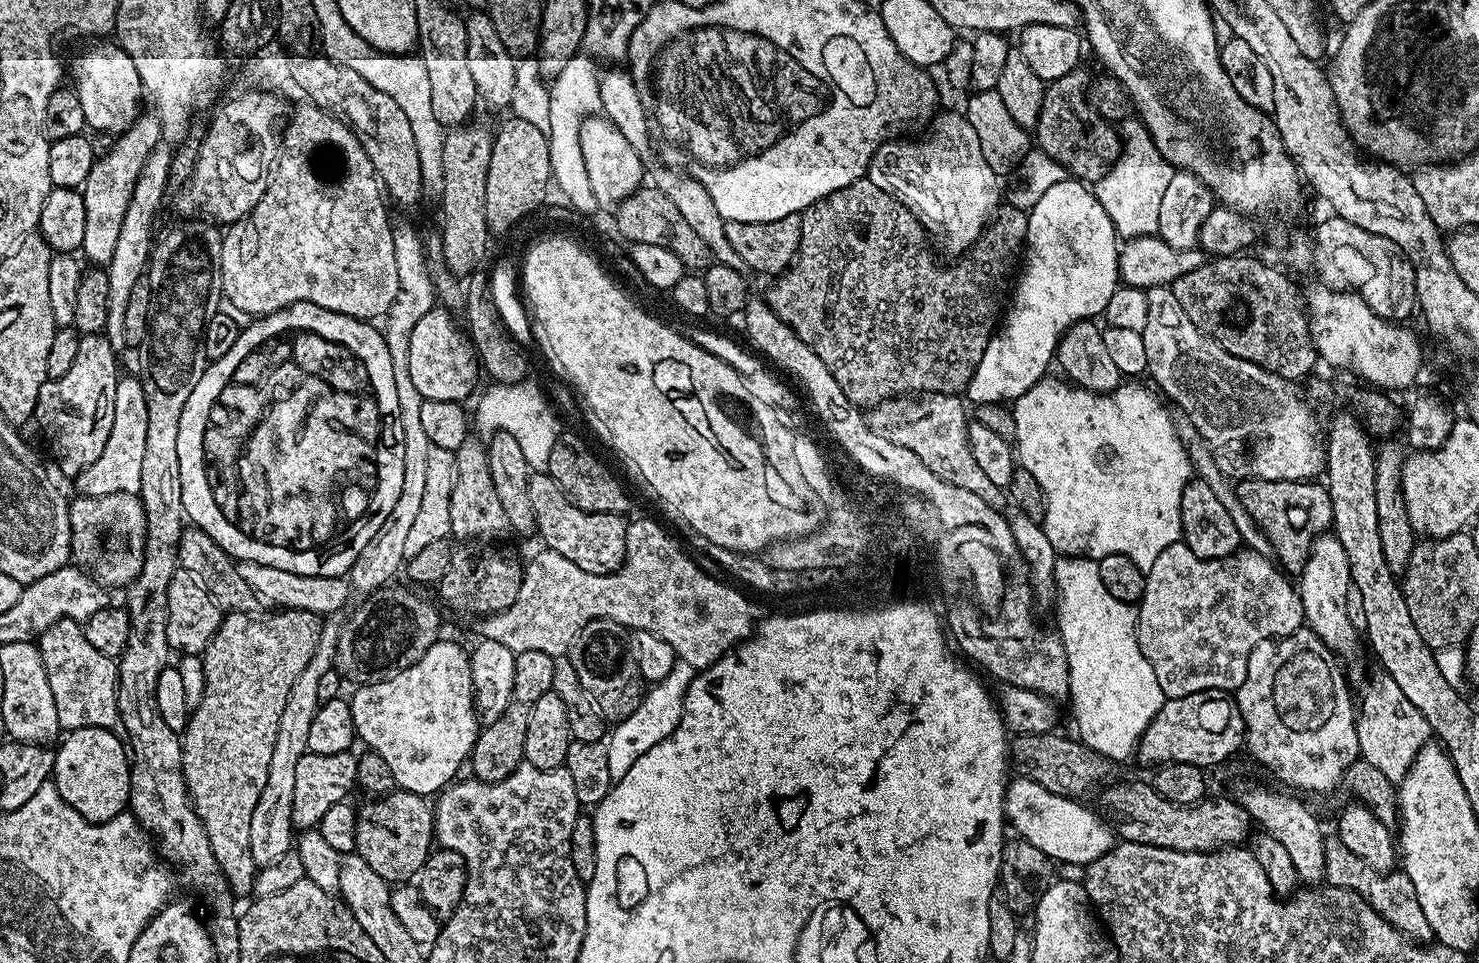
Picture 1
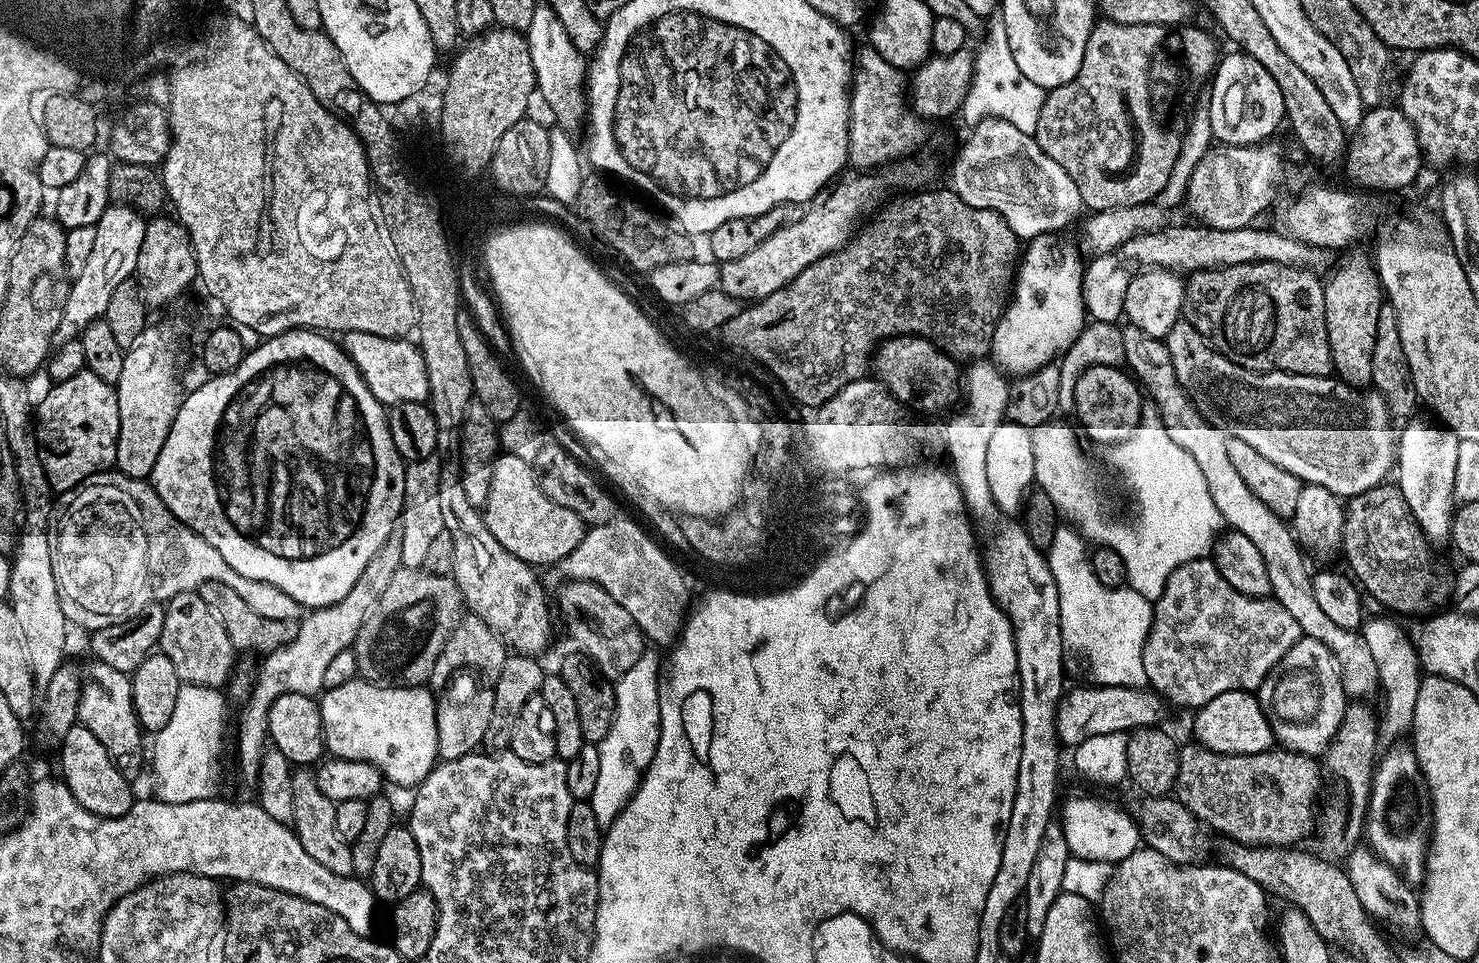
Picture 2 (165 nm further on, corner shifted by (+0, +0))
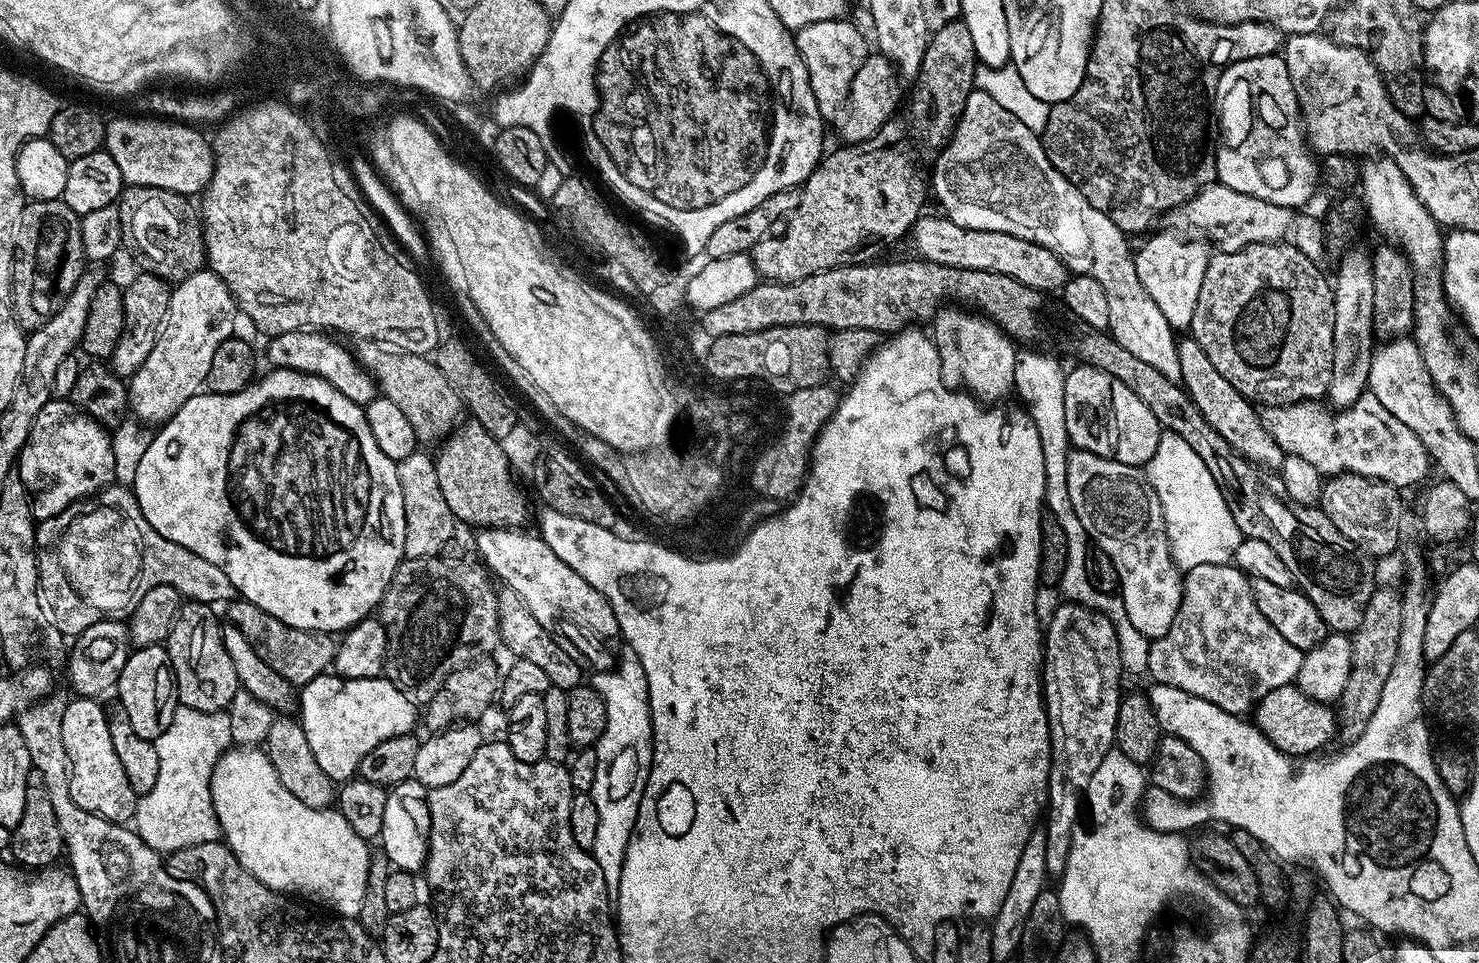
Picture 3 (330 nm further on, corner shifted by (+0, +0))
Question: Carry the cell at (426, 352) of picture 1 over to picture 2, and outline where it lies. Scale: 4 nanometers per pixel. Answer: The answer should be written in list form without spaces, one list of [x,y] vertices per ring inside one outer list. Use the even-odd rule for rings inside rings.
[[[346,332],[342,336],[342,347],[356,362],[360,375],[368,383],[368,389],[385,406],[399,406],[406,402],[424,402],[429,399],[430,382],[423,354],[408,338],[389,338],[365,332]]]

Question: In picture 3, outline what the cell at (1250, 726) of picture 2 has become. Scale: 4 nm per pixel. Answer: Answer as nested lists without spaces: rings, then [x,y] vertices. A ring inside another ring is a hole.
[[[1295,683],[1270,690],[1270,694],[1266,694],[1254,709],[1254,723],[1275,748],[1293,758],[1307,758],[1327,749],[1324,747],[1338,732],[1337,713],[1329,705],[1311,700]]]

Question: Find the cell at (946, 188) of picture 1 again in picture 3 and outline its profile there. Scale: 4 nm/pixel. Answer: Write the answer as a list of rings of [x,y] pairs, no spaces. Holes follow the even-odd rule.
[[[839,20],[814,22],[795,33],[796,48],[808,67],[810,88],[814,90],[814,98],[818,102],[821,116],[831,118],[836,111],[845,107],[848,89],[854,82],[854,74],[866,62],[870,54],[868,40],[848,21]]]

